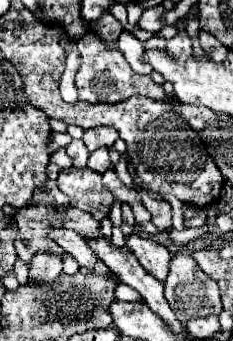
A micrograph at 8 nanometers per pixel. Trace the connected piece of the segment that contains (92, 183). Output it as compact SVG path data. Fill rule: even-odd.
M69 167L59 173L57 183L59 189L69 197L69 203L81 211L91 213L93 219L101 221L111 213L115 195L103 187L101 173L91 171L89 167Z

